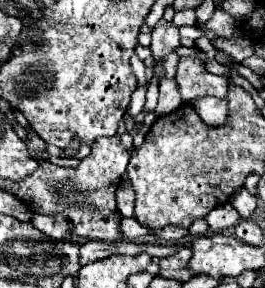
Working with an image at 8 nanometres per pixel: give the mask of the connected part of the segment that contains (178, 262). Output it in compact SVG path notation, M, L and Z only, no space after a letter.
M182 248L178 254L168 256L168 258L162 258L162 260L160 260L160 268L162 268L162 270L168 270L168 268L172 268L172 270L182 270L184 266L188 266L190 258L192 258L192 250L190 250L190 248Z

